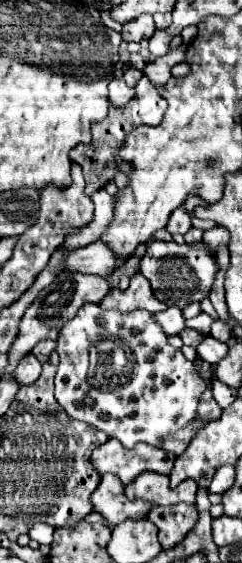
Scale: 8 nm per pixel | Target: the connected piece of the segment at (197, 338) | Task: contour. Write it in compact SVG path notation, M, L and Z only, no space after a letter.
M183 329L183 333L179 333L183 345L191 345L191 347L197 347L205 337L193 329Z

